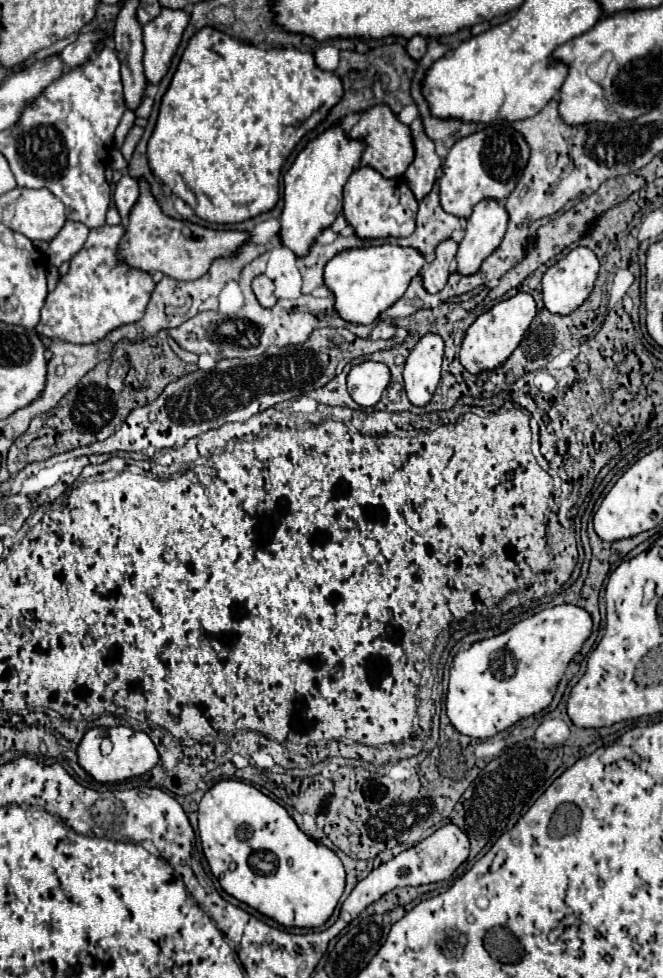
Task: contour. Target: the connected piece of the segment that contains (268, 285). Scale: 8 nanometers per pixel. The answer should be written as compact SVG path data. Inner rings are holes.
M256 276L254 282L252 282L252 290L258 298L258 302L264 306L264 308L272 308L276 304L276 296L274 296L274 284L270 278L266 276Z

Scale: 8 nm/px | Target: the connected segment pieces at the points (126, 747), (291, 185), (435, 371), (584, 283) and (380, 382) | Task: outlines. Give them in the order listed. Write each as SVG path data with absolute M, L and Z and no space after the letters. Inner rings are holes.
M114 726L114 728L92 728L84 734L80 746L78 746L78 764L96 780L96 782L122 782L134 776L142 776L148 770L152 770L158 764L160 756L154 746L154 742L144 732L136 732L128 726ZM102 738L112 740L112 752L108 756L100 754L100 742Z
M334 126L314 138L294 160L290 170L284 174L284 210L280 216L280 240L282 246L290 248L298 258L306 256L318 234L332 226L336 216L342 212L342 188L354 166L358 168L364 144L350 140L340 126Z
M426 334L410 352L404 366L404 388L414 406L430 404L440 382L444 342L436 334Z
M590 248L570 250L560 262L550 266L546 270L546 274L542 276L542 298L544 298L546 308L552 314L570 314L578 306L582 306L584 300L594 290L594 282L598 278L598 268L600 268L600 262L598 262L596 254Z
M364 362L352 368L348 374L348 392L364 408L372 408L382 400L384 390L390 384L390 370L386 364Z

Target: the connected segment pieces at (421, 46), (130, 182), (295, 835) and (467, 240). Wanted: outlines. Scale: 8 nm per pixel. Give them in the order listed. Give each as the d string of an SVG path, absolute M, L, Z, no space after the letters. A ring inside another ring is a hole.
M422 36L410 38L406 50L408 50L408 54L410 54L414 60L420 60L420 58L424 56L424 52L426 52L426 38L422 38Z
M124 174L114 190L114 202L116 202L116 208L120 210L120 216L124 218L124 222L136 202L136 198L138 198L138 182L130 174Z
M222 780L200 800L198 824L204 856L226 894L286 928L318 928L332 916L346 886L342 860L298 830L284 806L254 786Z
M482 200L474 206L468 218L466 236L458 244L456 264L462 276L480 272L482 262L500 246L506 232L508 214L506 208L496 200Z

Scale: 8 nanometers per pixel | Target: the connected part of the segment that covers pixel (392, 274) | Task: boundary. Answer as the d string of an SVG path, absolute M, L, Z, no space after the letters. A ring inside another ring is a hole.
M370 246L352 248L334 256L324 268L324 282L336 296L336 310L340 316L354 324L372 324L380 312L400 300L412 278L420 274L426 258L416 248L402 246Z

